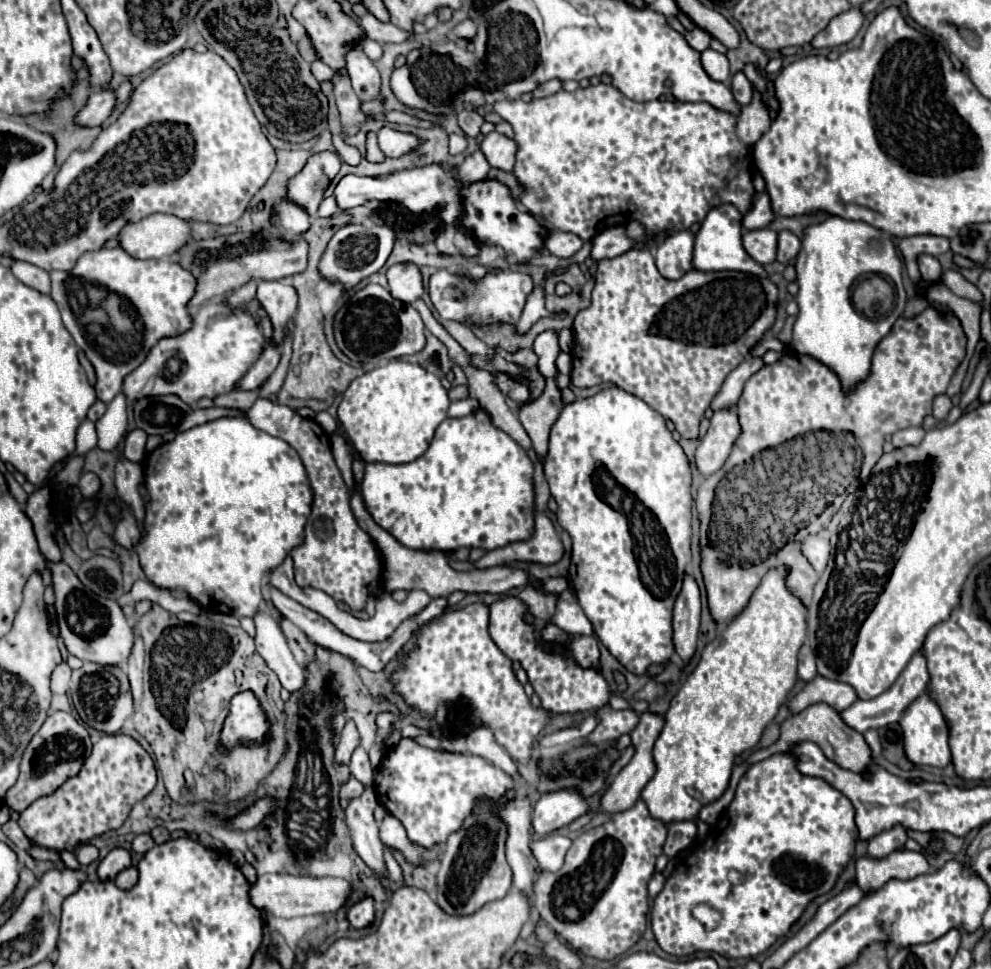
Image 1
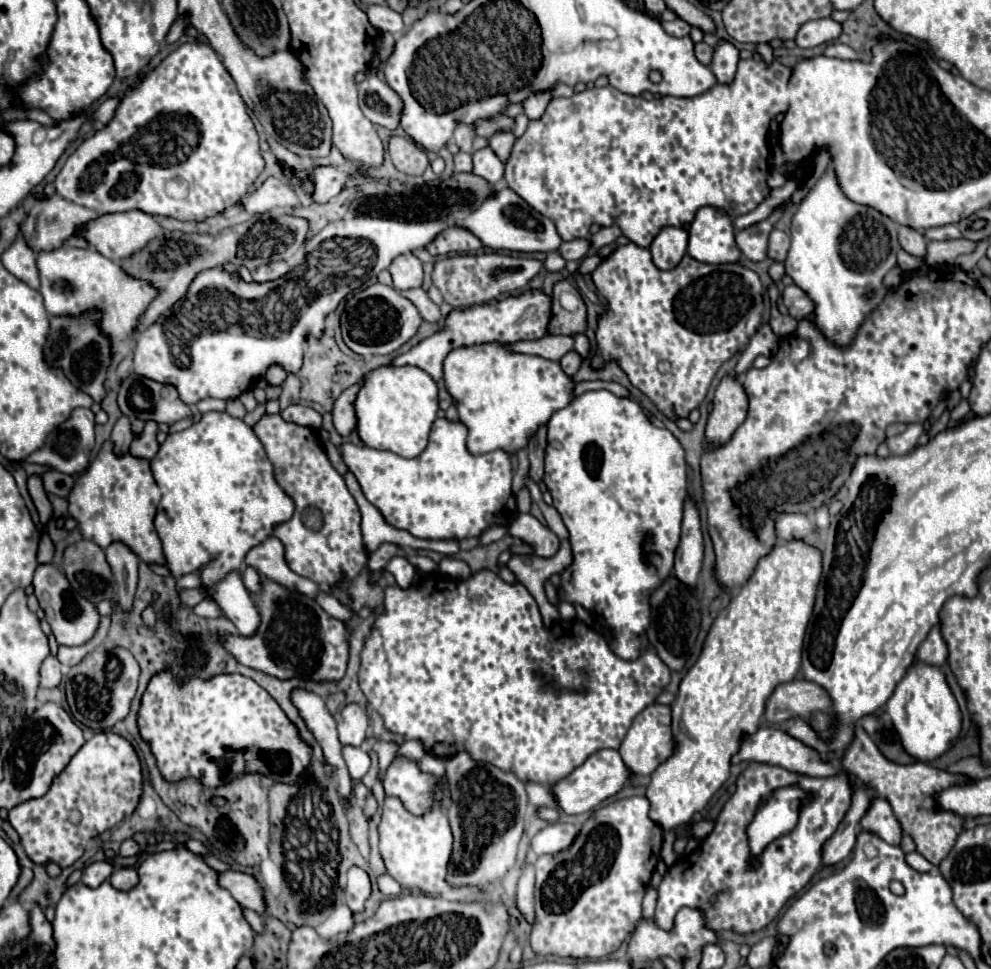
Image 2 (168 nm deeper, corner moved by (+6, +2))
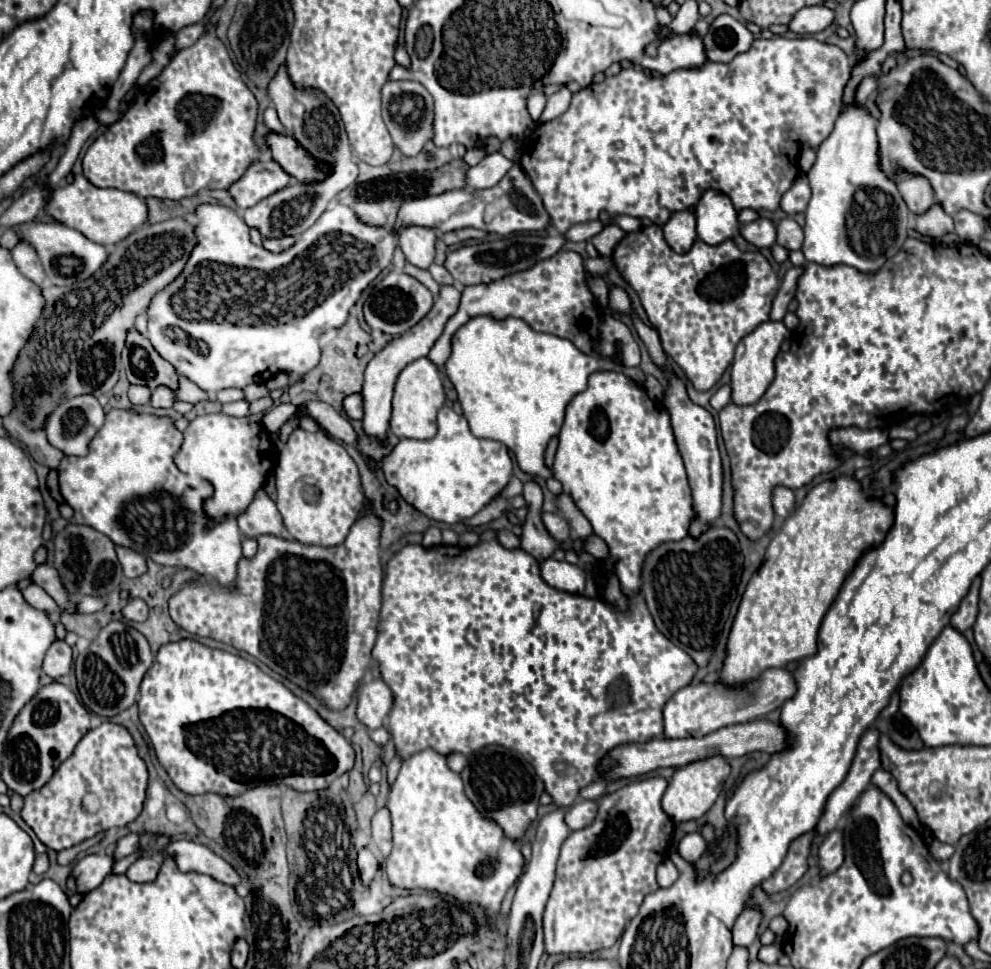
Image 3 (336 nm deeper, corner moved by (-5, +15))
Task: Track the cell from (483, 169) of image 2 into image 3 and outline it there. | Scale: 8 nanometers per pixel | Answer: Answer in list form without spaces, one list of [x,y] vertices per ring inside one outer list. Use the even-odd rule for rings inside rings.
[[[501,152],[487,154],[477,166],[467,170],[465,186],[467,186],[467,190],[493,188],[511,168],[513,168],[513,162],[507,160]]]

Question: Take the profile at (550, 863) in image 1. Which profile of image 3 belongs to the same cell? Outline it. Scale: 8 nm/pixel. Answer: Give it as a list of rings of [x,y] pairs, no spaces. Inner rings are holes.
[[[579,800],[565,816],[565,822],[571,830],[581,830],[587,824],[591,824],[591,820],[595,820],[597,816],[597,802],[595,800]]]

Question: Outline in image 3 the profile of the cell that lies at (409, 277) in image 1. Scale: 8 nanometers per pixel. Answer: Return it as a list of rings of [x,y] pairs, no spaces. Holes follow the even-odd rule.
[[[405,226],[399,230],[399,246],[405,258],[417,268],[429,268],[435,256],[435,230],[423,226]]]

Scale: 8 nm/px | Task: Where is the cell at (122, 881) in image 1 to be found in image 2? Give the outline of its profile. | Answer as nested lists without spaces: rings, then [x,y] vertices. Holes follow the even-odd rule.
[[[122,867],[122,869],[116,869],[112,875],[110,875],[110,883],[120,889],[120,891],[128,891],[132,889],[136,883],[138,883],[138,873],[134,867]]]

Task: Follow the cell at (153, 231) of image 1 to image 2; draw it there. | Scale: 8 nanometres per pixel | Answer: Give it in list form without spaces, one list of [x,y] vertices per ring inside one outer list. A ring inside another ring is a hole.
[[[128,211],[128,213],[112,213],[112,215],[104,215],[96,221],[90,221],[84,229],[86,239],[90,241],[90,245],[100,251],[104,257],[112,259],[112,261],[122,261],[132,257],[134,253],[138,253],[140,249],[144,249],[144,245],[148,245],[148,241],[152,241],[154,237],[158,237],[162,233],[160,223],[154,219],[154,215],[142,213],[142,211]]]

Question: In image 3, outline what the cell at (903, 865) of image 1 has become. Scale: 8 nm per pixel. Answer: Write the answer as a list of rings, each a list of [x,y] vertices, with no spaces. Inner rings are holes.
[[[933,840],[933,842],[929,844],[929,850],[931,850],[931,854],[933,854],[939,862],[949,860],[949,858],[953,856],[953,852],[955,852],[955,848],[953,848],[951,844],[943,844],[943,842],[939,842],[939,840]]]

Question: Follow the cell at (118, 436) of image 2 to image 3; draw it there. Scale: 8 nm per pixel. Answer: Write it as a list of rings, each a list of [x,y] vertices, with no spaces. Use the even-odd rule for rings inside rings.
[[[143,384],[129,386],[129,400],[133,404],[147,404],[151,398],[151,388],[143,388]]]

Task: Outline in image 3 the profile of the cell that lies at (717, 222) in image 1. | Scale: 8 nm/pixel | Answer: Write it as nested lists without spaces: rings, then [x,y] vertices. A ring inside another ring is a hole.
[[[703,192],[695,206],[695,216],[697,236],[711,246],[721,244],[723,240],[739,234],[737,210],[733,208],[729,196],[723,196],[723,192]]]

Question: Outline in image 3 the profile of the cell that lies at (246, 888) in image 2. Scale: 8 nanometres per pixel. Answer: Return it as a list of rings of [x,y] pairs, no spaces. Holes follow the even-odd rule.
[[[175,840],[167,846],[167,856],[171,856],[181,872],[199,872],[207,874],[223,884],[235,886],[239,882],[237,872],[215,852],[211,852],[207,846],[193,842],[193,840]]]

